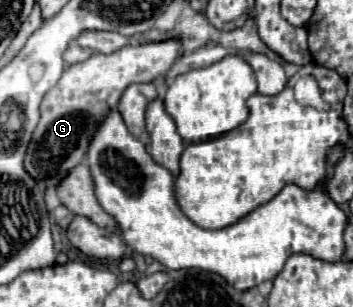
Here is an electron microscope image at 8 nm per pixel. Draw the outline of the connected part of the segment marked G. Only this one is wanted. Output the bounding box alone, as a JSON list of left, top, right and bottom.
[24,42,180,190]

